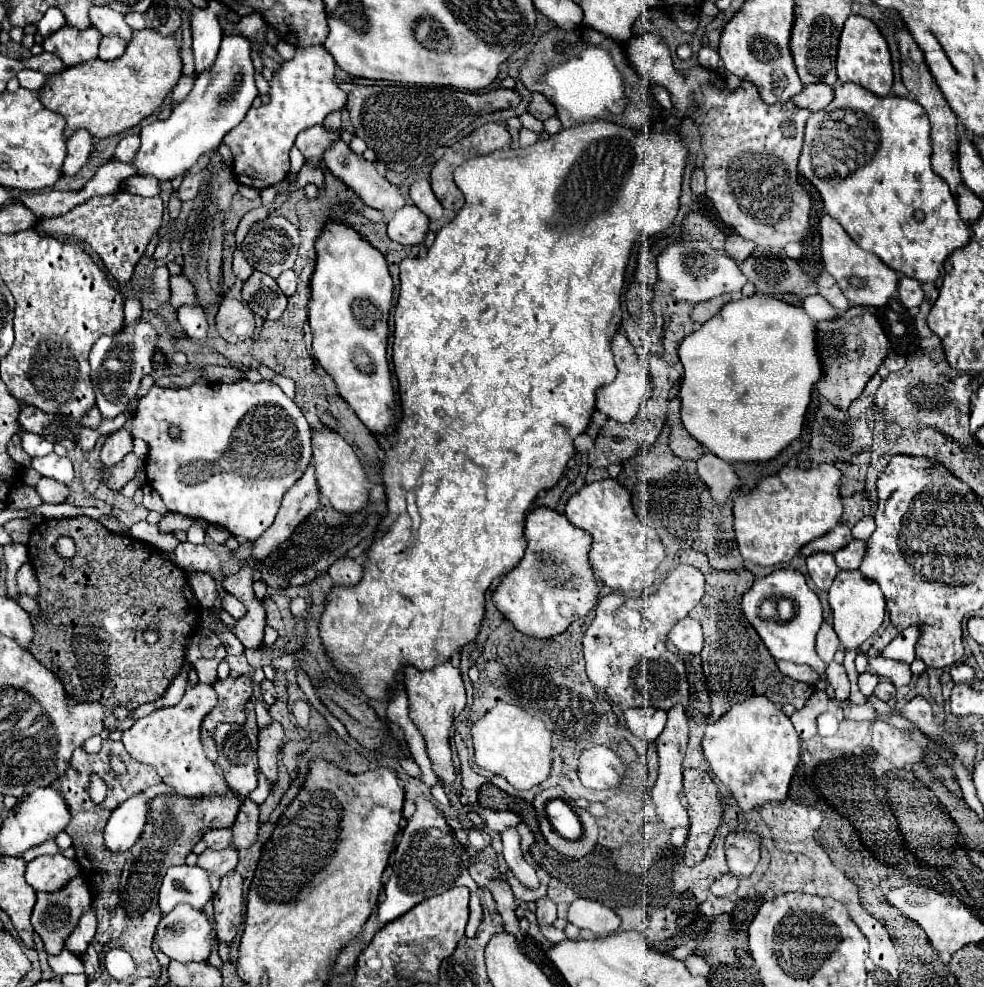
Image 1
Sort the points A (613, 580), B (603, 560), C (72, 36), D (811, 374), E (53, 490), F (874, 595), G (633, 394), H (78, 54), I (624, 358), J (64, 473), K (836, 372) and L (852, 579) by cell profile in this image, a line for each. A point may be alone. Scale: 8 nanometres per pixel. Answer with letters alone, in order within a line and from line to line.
A B
C H
D
E
F L
G I
J
K

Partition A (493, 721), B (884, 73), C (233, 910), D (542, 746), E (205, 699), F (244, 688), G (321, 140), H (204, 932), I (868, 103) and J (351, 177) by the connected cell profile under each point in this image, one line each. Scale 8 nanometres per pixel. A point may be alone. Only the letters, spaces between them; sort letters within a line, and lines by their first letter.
A D
B
C
E
F
G
H
I
J

